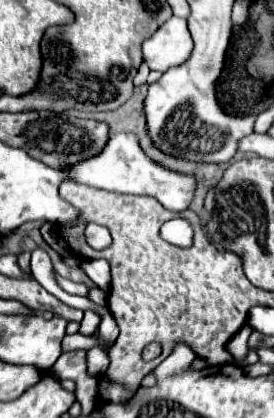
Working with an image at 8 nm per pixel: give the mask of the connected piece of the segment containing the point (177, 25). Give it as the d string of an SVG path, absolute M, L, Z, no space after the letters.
M171 16L157 32L141 44L143 62L161 74L171 66L183 64L193 50L193 40L187 30L187 20Z

